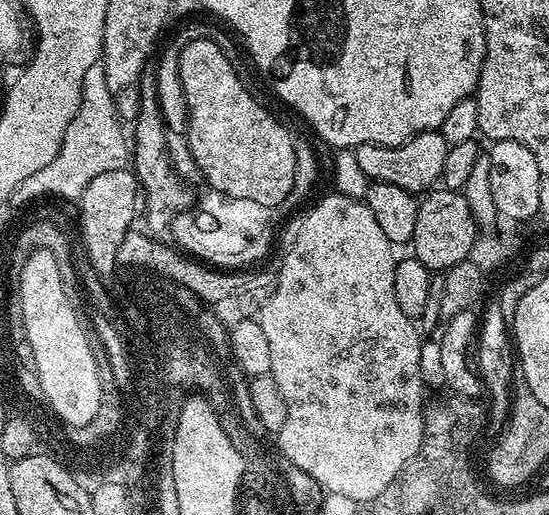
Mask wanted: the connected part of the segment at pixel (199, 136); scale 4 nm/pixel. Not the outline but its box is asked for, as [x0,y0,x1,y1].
[179,37,298,206]

